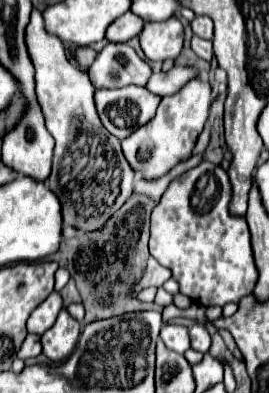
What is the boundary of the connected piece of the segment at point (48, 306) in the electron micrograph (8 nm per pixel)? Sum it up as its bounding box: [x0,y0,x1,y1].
[28,291,62,335]

